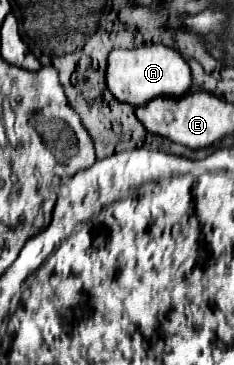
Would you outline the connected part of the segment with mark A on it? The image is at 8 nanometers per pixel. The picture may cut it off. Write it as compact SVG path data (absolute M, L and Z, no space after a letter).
M142 46L132 50L112 50L106 64L106 86L118 102L132 106L148 104L158 94L180 96L192 86L192 76L186 60L172 48L166 46Z

